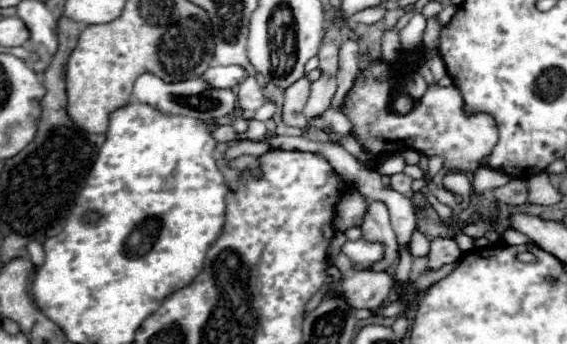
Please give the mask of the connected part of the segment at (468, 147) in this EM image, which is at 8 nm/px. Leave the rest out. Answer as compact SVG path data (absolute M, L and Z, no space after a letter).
M361 71L353 81L351 91L347 93L345 103L341 105L343 115L353 125L351 135L359 141L365 153L377 159L381 153L395 153L411 147L413 143L409 143L409 137L419 137L419 153L427 157L443 155L447 169L465 173L477 171L477 167L481 167L481 161L491 153L499 137L493 117L485 113L467 115L463 111L459 89L437 85L431 85L407 115L397 115L391 111L391 97L399 85L397 75L403 73L395 71L385 79L375 79L369 71Z

